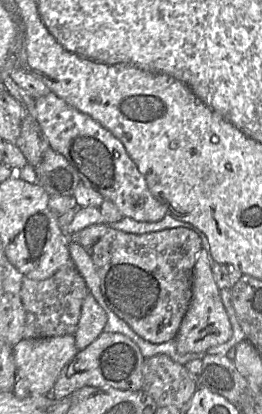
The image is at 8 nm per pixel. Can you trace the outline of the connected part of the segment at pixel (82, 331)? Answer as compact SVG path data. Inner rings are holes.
M91 293L85 297L77 330L74 334L77 349L91 345L104 331L108 317Z

